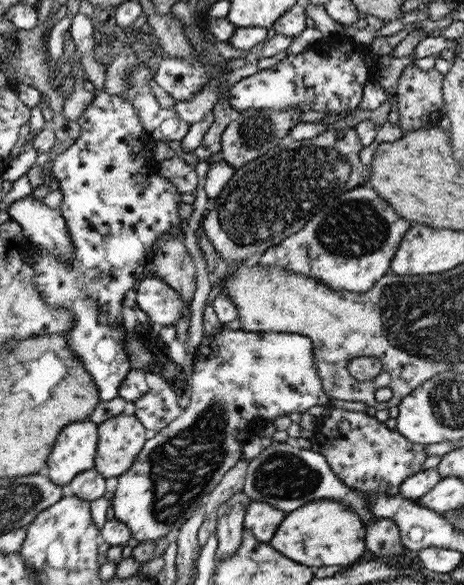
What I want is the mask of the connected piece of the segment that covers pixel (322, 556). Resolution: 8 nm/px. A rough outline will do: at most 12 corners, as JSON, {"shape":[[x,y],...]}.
{"shape":[[322,499],[287,513],[269,544],[308,567],[367,554],[361,518]]}

